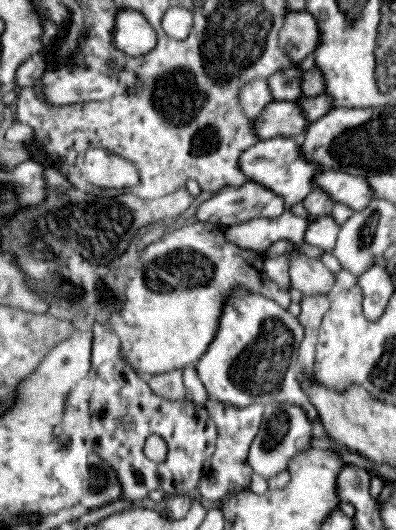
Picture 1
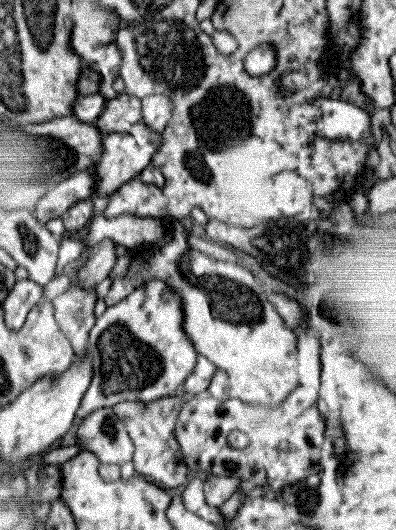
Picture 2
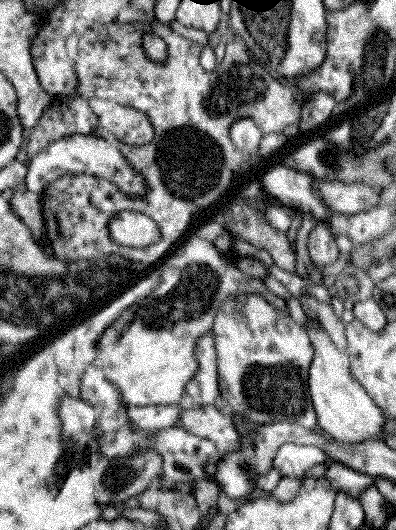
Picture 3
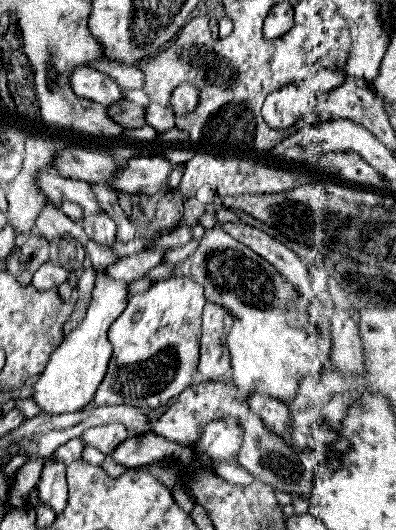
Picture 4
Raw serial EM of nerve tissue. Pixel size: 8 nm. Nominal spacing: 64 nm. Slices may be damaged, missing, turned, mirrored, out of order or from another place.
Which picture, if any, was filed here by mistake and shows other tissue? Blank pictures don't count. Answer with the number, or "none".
none

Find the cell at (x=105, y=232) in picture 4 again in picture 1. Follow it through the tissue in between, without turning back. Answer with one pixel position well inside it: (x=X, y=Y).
(x=320, y=206)

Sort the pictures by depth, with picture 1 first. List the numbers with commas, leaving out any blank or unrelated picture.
1, 2, 3, 4

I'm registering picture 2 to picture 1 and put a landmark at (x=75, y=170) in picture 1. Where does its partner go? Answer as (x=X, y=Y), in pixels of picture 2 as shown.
(x=314, y=199)

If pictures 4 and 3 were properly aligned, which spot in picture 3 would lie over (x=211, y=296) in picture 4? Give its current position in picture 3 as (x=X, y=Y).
(x=205, y=318)

